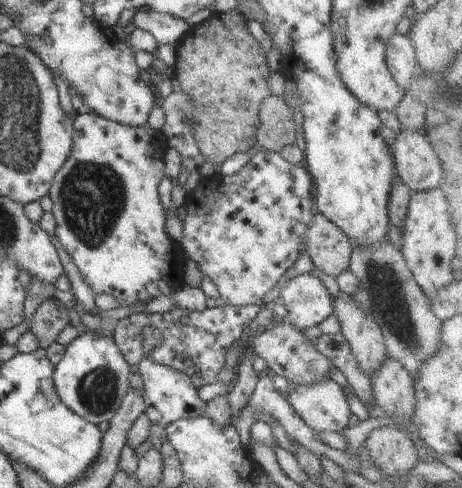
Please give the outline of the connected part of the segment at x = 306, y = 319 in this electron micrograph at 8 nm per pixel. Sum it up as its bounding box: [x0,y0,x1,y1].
[280,273,334,330]

